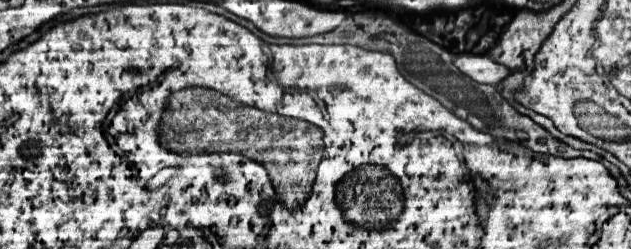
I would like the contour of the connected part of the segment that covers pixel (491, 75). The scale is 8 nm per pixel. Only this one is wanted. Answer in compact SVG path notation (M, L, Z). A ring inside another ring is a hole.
M457 55L455 65L461 73L469 75L473 81L493 85L493 87L497 87L505 77L511 75L509 67L495 63L487 55Z

